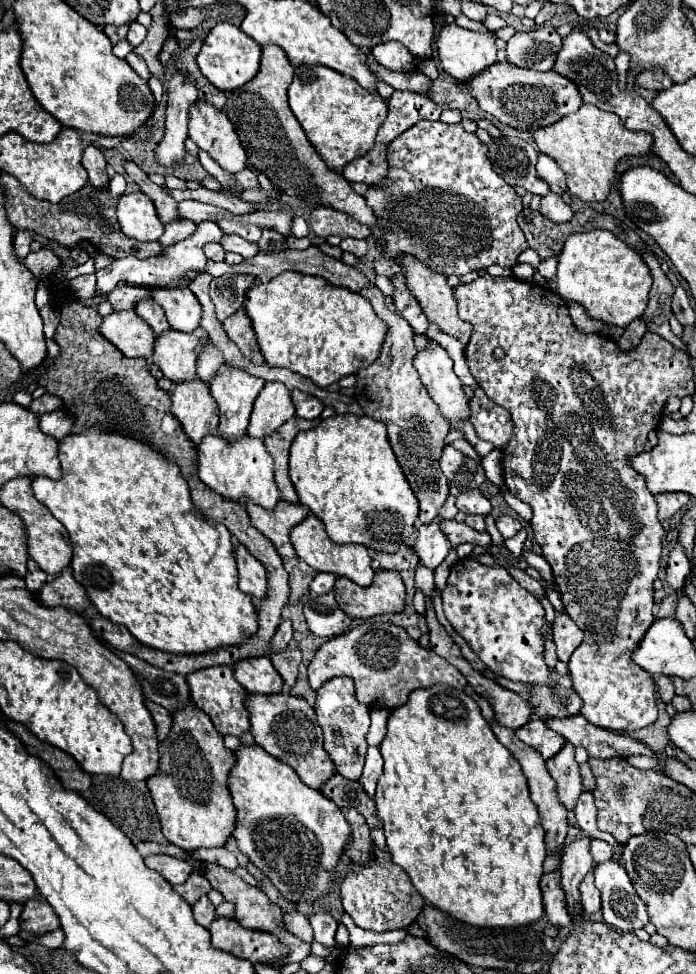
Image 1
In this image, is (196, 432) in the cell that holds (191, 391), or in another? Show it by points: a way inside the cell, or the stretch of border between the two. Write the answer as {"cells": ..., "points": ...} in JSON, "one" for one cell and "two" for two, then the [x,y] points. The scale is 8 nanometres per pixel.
{"cells":"one","points":[[194,406]]}

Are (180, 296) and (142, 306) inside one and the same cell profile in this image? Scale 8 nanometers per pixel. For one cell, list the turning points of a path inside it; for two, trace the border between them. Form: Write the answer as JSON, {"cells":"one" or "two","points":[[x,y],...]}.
{"cells":"two","points":[[152,298],[162,307],[162,310],[165,312],[167,321],[169,322],[171,329]]}

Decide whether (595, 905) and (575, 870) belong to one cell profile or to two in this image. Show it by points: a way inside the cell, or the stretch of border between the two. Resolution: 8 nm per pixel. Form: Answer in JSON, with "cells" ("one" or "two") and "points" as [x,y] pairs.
{"cells":"two","points":[[582,911],[579,885],[585,878],[585,875],[588,875],[588,872],[593,869]]}

